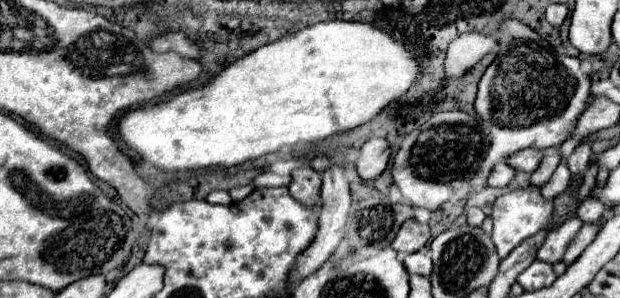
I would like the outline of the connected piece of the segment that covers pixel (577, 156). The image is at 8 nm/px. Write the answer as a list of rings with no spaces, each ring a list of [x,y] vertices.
[[[585,143],[577,145],[575,151],[573,151],[573,155],[571,155],[569,161],[567,161],[571,173],[573,173],[573,175],[581,175],[581,173],[585,171],[585,167],[589,165],[589,157],[591,157],[591,149],[585,147]]]

